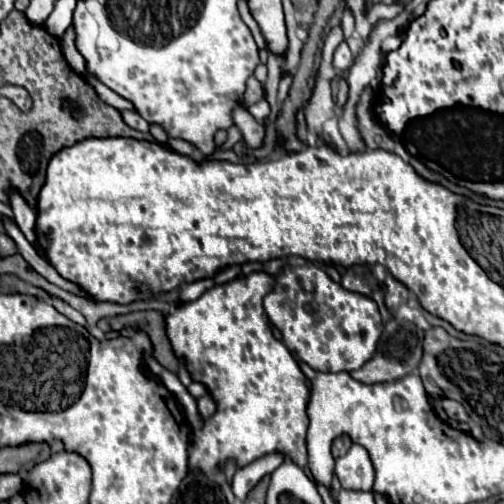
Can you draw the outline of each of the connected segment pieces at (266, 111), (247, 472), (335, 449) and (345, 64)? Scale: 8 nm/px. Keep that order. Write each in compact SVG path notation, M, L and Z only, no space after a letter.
M260 99L256 105L248 107L248 111L254 115L254 119L256 119L256 121L266 123L266 119L268 119L268 115L270 115L270 105L268 105L268 101L266 101L266 99Z
M268 453L244 467L240 467L234 477L232 477L232 491L234 495L244 501L248 491L266 475L266 473L272 473L280 463L284 463L284 457L280 453Z
M348 435L336 437L334 443L332 443L332 455L334 455L334 457L342 457L342 455L350 449L350 445L352 445L352 441L348 439Z
M343 40L342 43L338 45L336 53L334 53L332 65L334 65L334 69L348 69L348 67L352 65L352 61L354 61L354 55L350 53L348 43L346 43L346 41Z

